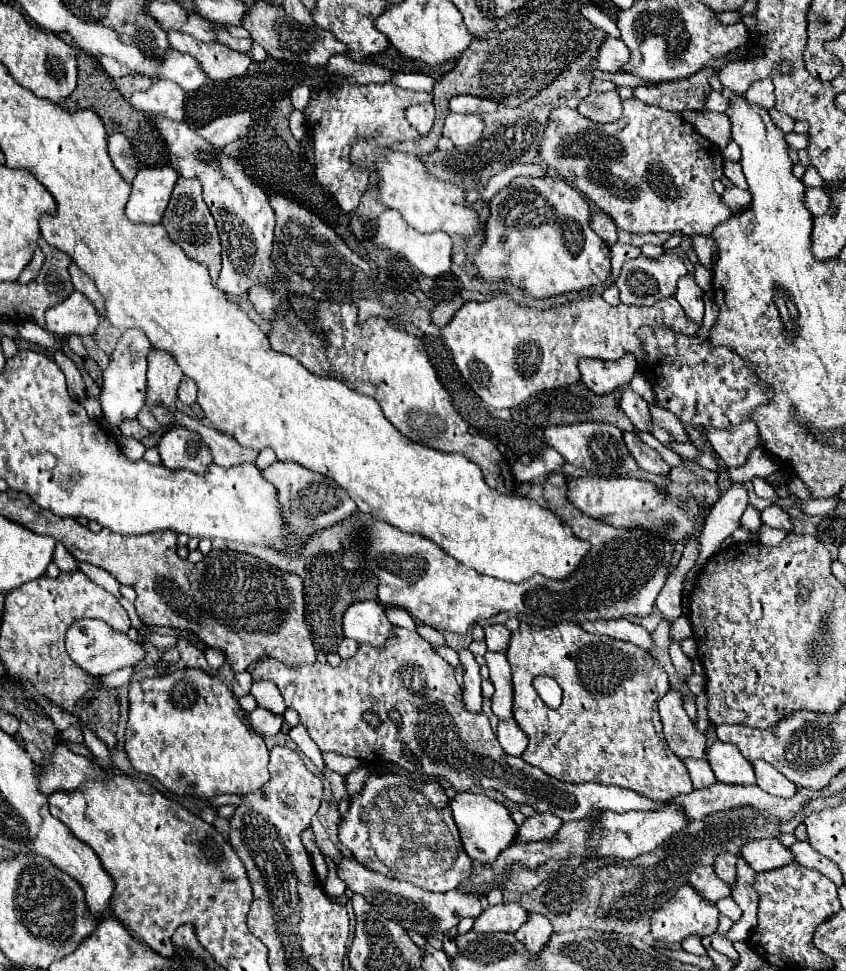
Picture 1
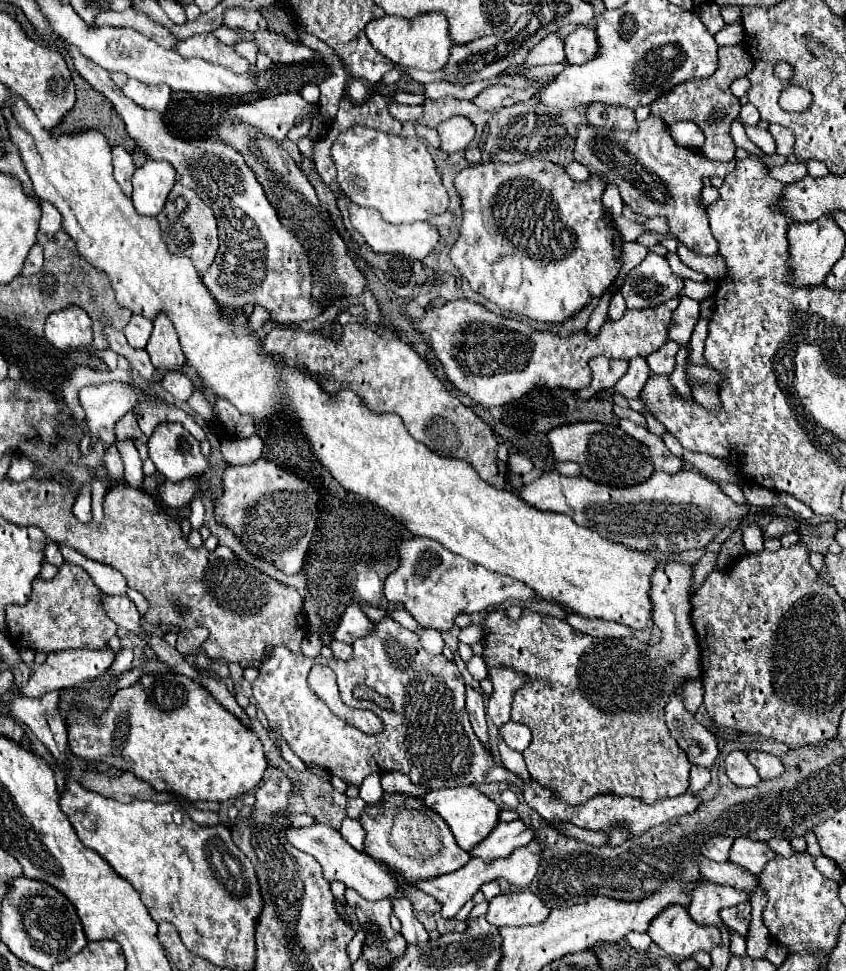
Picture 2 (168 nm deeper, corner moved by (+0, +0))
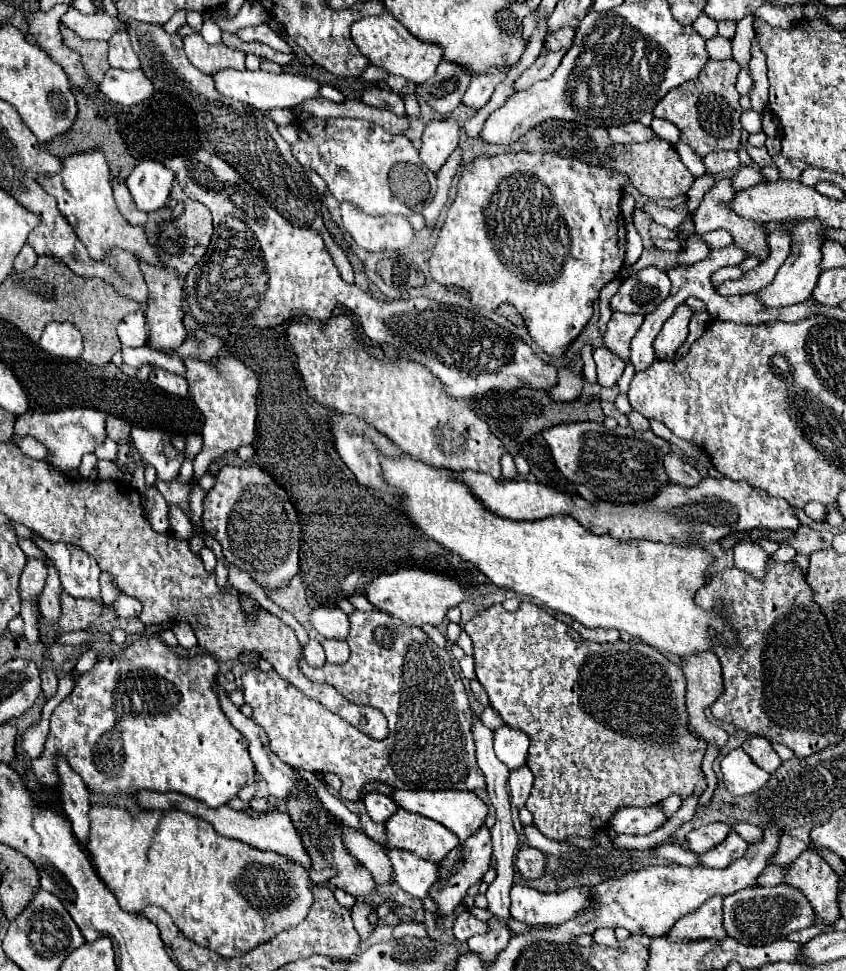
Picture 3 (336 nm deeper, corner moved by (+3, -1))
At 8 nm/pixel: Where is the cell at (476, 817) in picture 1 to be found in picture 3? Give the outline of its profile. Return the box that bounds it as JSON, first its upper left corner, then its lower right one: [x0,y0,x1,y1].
[392,790,488,842]

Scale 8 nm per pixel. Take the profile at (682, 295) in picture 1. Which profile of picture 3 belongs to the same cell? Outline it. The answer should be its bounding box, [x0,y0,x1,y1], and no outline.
[654,304,692,360]

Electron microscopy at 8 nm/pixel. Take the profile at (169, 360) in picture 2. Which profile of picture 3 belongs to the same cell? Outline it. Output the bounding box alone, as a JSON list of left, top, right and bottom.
[140,264,188,350]

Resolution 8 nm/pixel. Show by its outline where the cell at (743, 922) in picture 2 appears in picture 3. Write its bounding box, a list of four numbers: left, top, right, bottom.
[724,884,814,946]

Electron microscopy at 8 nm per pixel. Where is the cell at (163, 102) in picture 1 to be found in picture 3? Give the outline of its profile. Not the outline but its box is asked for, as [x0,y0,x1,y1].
[100,68,154,106]

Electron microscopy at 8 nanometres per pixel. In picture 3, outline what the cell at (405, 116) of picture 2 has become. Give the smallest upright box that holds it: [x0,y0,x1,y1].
[362,90,406,116]

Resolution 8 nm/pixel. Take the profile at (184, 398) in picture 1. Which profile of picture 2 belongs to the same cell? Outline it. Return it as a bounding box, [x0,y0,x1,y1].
[161,371,193,401]

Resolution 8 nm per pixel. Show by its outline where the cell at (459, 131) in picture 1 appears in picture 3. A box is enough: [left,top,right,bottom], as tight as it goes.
[420,120,460,172]

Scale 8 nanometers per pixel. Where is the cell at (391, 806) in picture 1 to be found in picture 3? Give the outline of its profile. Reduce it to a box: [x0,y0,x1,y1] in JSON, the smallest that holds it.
[386,808,460,862]

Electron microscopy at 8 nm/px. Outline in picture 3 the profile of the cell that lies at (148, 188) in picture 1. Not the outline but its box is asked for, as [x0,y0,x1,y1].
[128,160,174,212]

